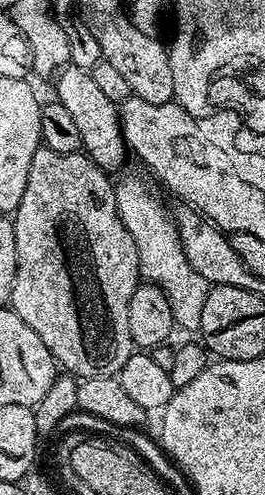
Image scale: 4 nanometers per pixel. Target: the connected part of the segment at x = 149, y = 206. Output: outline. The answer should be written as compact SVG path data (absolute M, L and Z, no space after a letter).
M118 178L114 182L114 193L117 196L117 210L121 222L128 228L129 235L136 244L141 277L164 291L172 308L175 325L179 329L199 331L204 300L207 299L210 285L184 256L171 211L169 208L167 210L142 178Z

